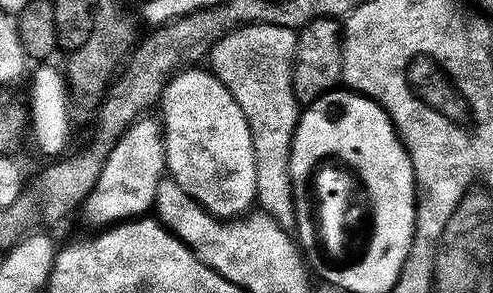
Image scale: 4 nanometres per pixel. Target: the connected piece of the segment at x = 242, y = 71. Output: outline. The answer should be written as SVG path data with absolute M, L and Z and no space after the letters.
M255 22L222 36L222 40L214 44L207 56L212 73L227 88L230 96L234 96L238 108L242 108L242 116L246 116L250 124L259 207L285 228L291 227L296 221L296 199L292 178L288 174L292 137L301 111L292 87L296 36L297 31L290 28Z

